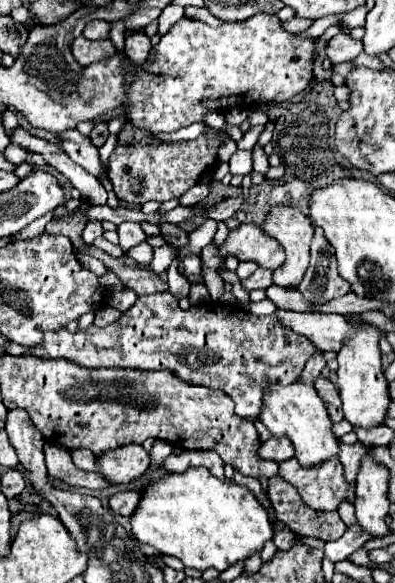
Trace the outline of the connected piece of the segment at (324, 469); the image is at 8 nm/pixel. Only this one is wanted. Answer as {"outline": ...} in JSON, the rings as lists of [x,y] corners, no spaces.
{"outline":[[[293,457],[293,459],[279,463],[279,475],[285,481],[289,481],[291,485],[295,485],[303,503],[315,511],[335,511],[341,501],[353,503],[353,499],[355,499],[355,485],[347,483],[339,457],[331,457],[331,459],[327,459],[315,467],[301,467],[299,461]]]}

